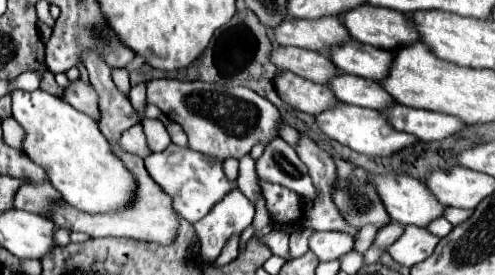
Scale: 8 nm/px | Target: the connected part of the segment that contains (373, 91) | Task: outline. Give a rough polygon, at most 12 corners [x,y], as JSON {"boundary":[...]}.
{"boundary":[[341,74],[329,86],[345,104],[385,110],[379,82]]}

